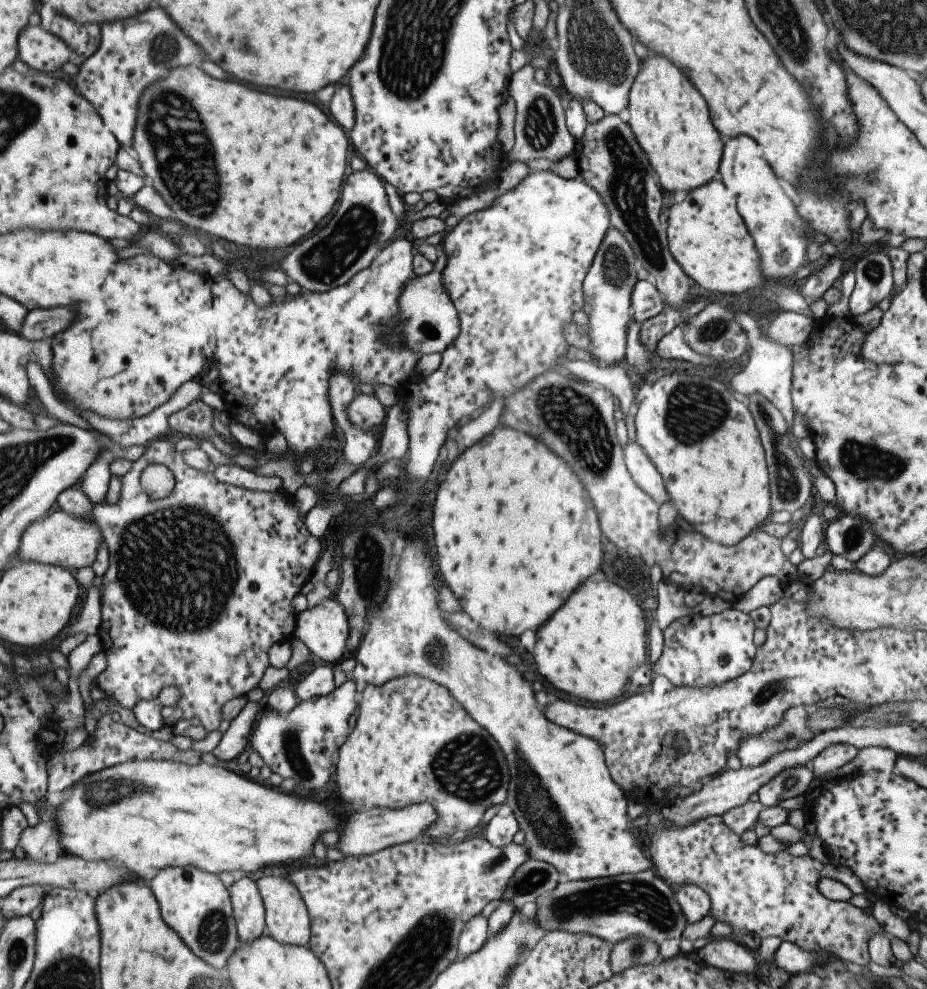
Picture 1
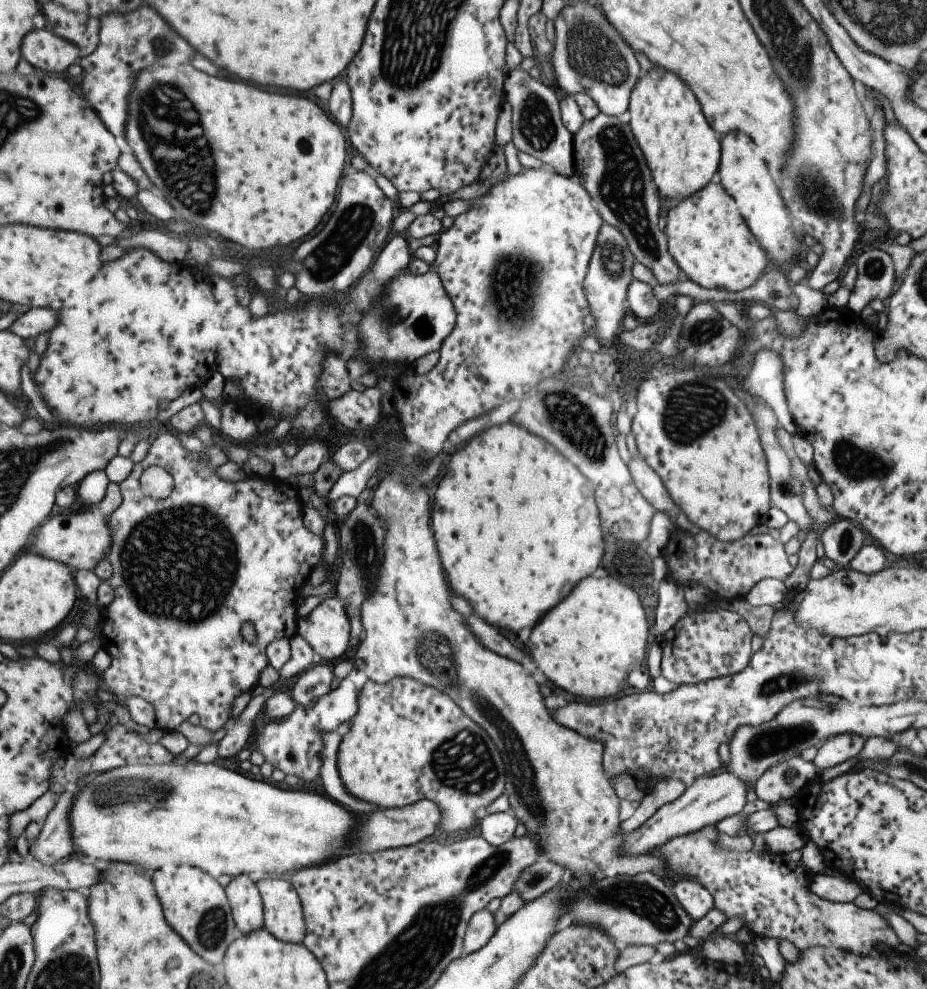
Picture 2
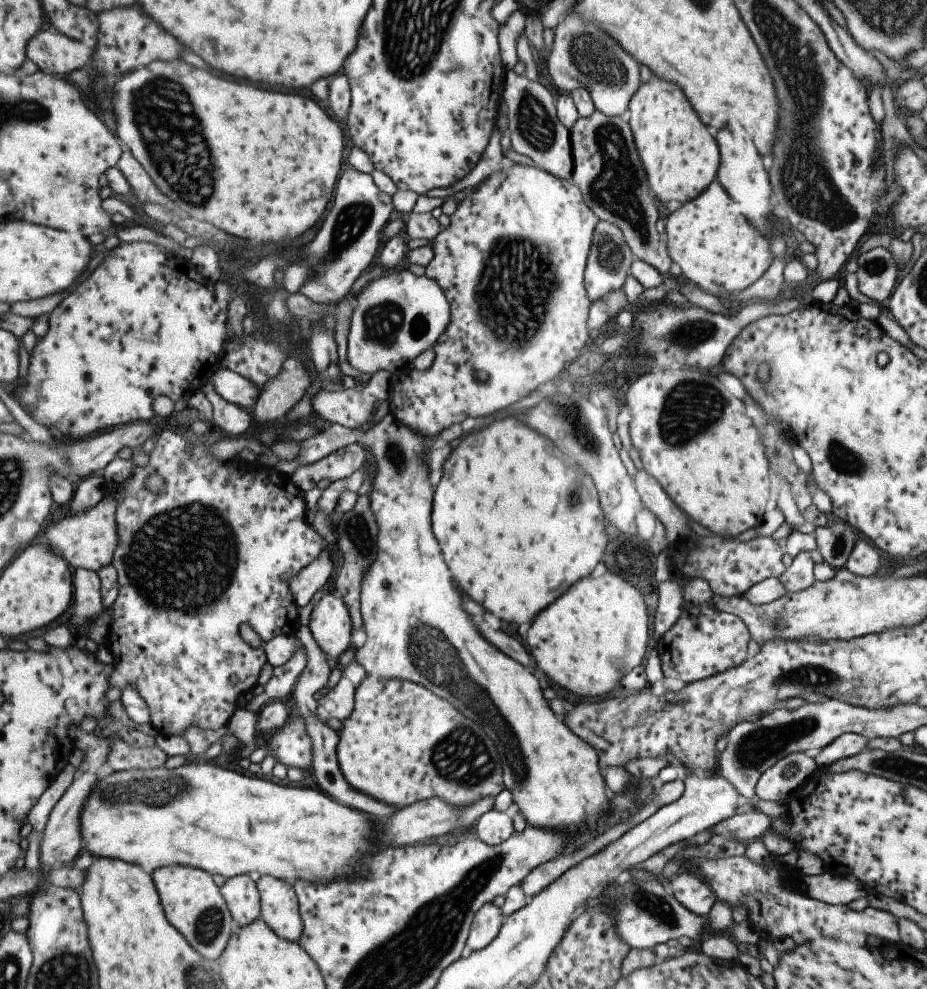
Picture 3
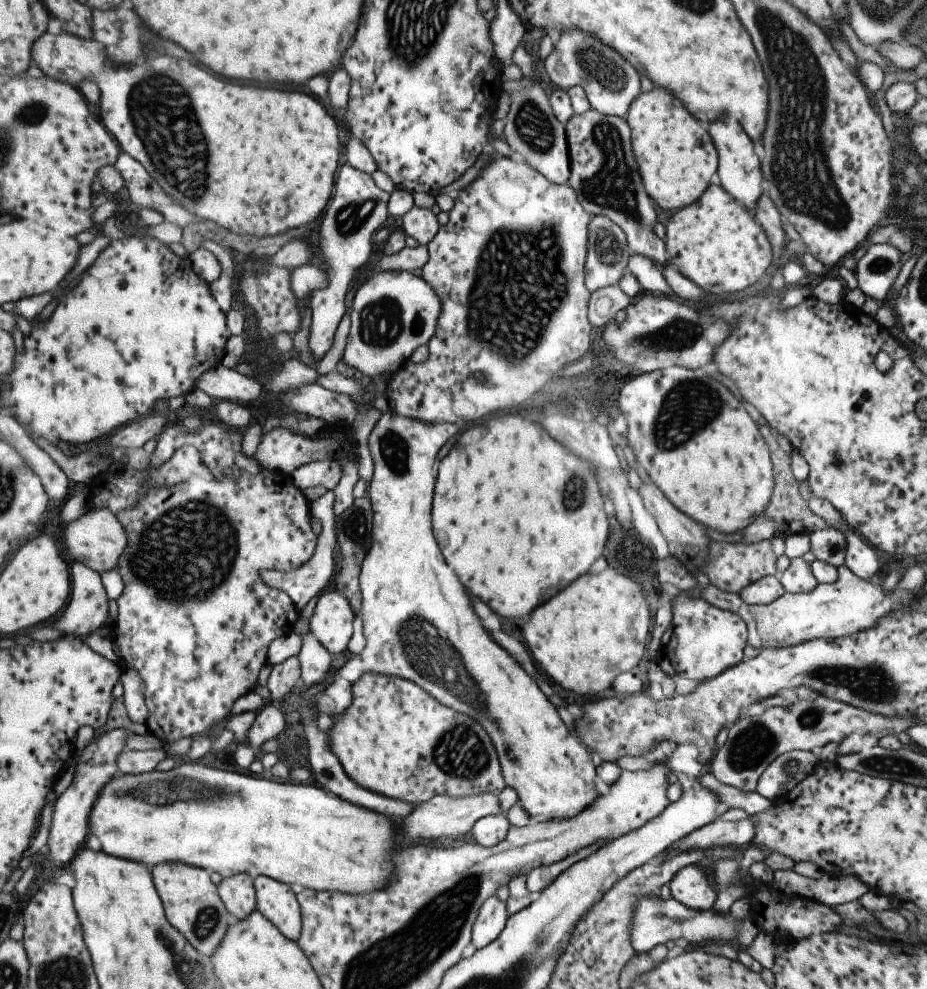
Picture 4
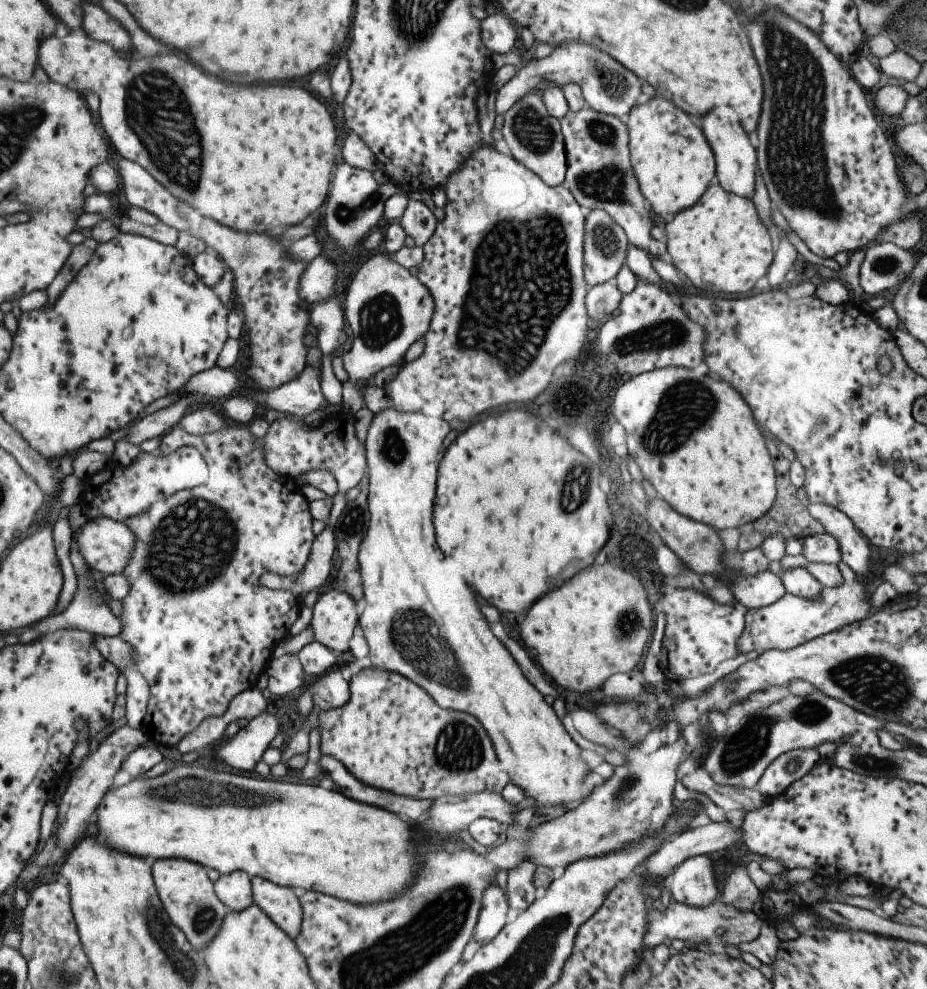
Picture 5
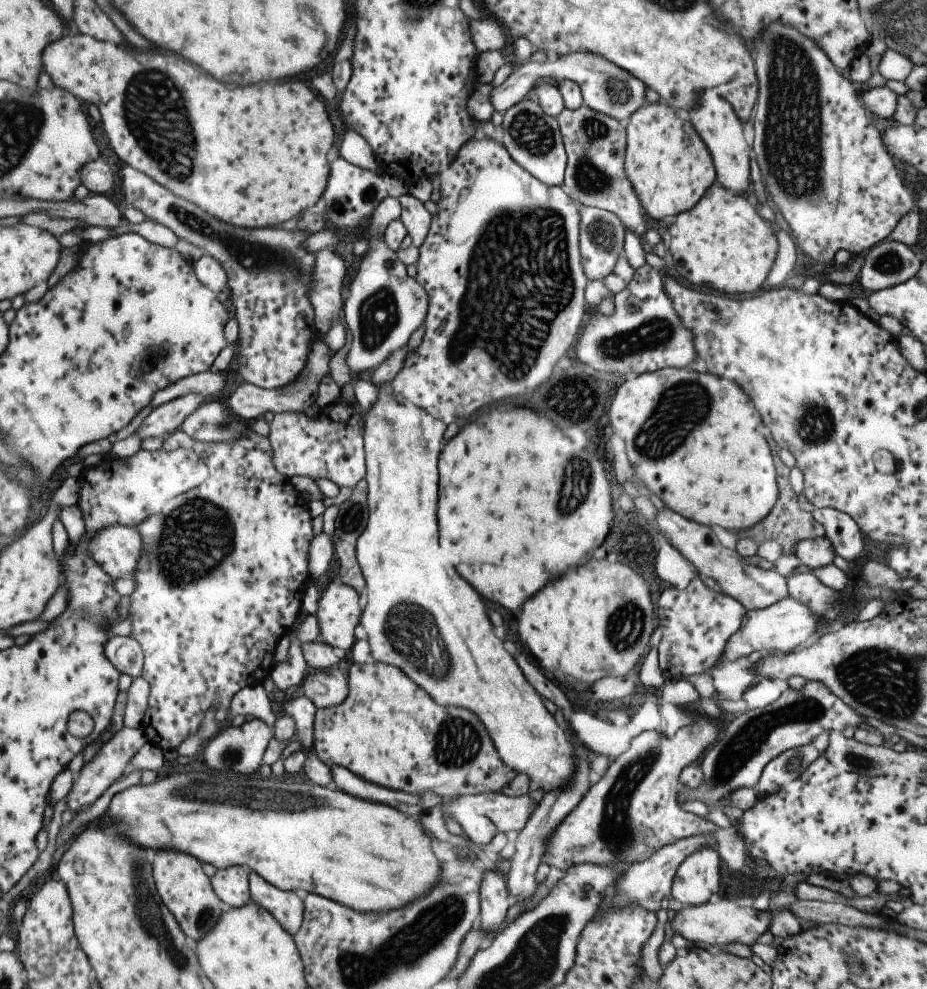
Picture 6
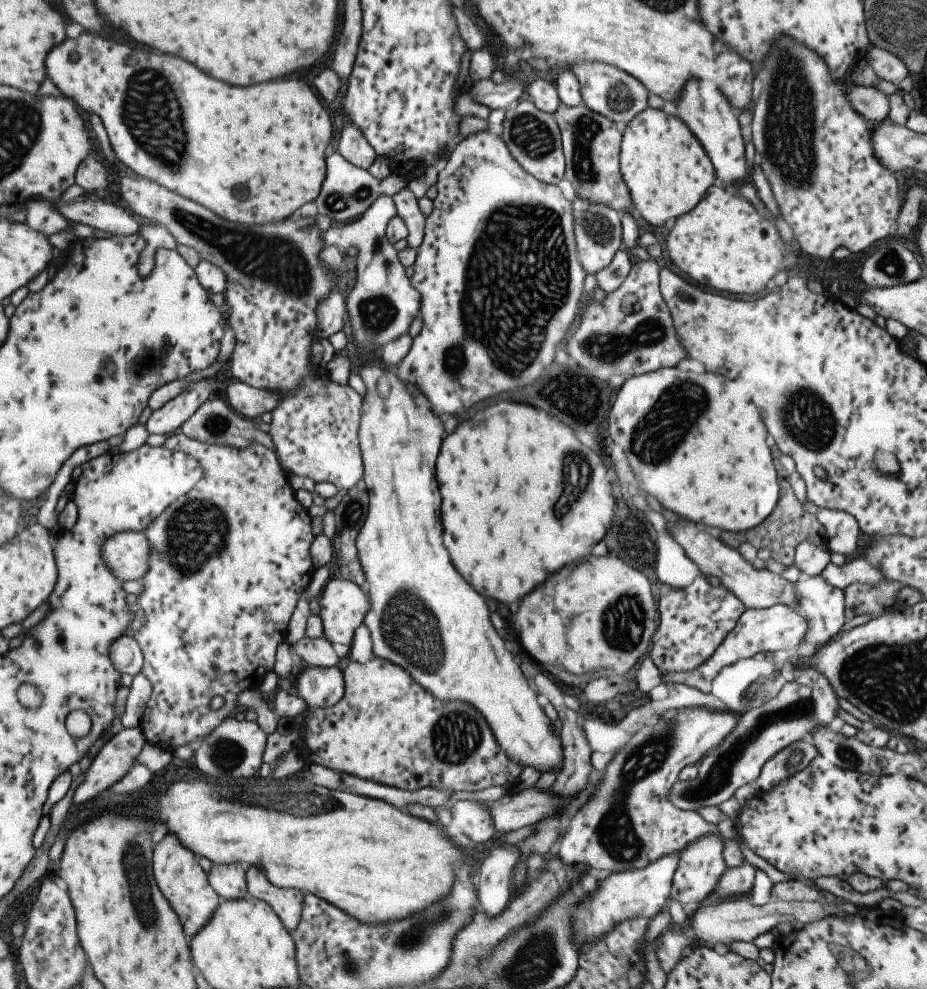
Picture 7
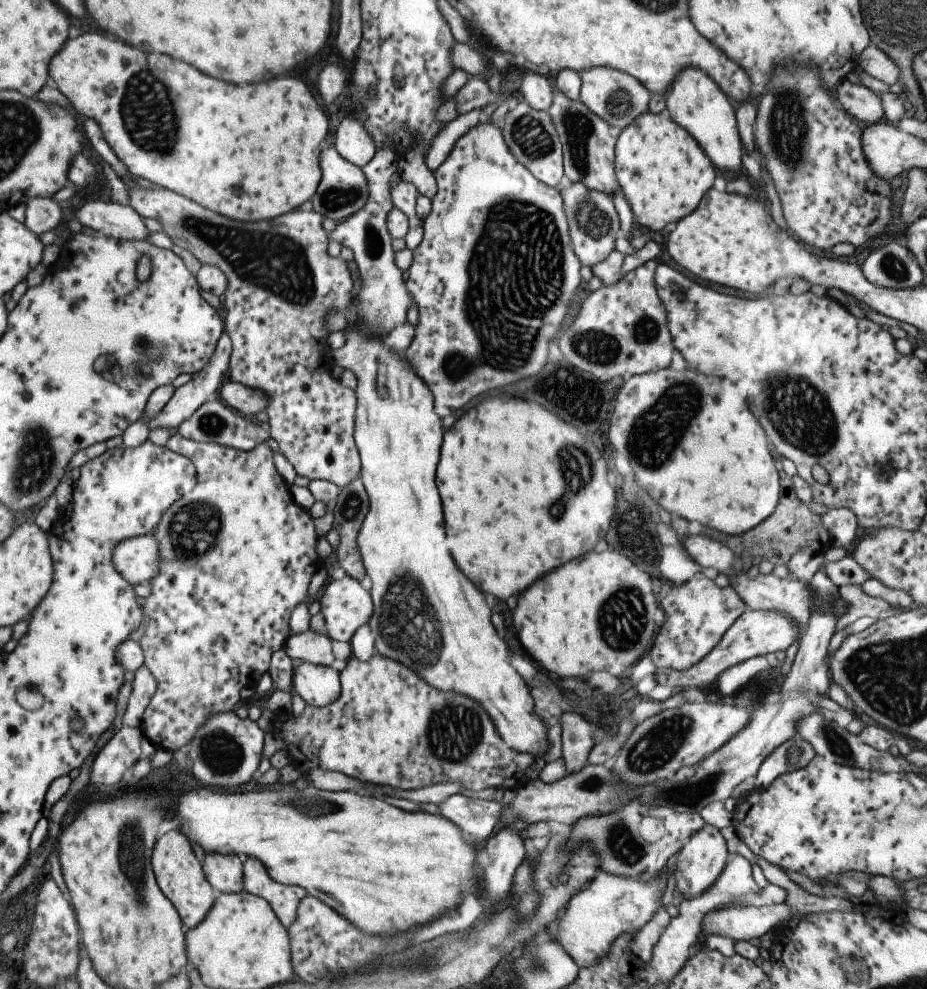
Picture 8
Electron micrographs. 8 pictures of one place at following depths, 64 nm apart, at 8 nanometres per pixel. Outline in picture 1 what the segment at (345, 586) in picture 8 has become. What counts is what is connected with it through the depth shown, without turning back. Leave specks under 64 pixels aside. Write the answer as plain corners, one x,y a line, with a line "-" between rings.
333,596
295,615
293,634
306,650
323,662
338,663
346,655
348,623
343,608

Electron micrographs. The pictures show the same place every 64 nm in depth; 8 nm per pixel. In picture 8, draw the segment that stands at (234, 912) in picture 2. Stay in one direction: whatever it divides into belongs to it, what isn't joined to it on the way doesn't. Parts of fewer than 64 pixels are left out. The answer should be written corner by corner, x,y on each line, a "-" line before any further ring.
205,855
202,870
207,883
222,894
236,894
243,890
243,859
237,855

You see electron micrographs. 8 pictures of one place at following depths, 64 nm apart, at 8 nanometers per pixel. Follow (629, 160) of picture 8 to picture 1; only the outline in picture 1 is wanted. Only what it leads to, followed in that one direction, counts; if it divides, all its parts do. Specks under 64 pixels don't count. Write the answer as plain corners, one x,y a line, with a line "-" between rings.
651,53
639,64
638,74
628,93
626,108
629,110
629,121
627,124
638,146
646,155
649,165
656,173
661,190
664,194
672,194
676,190
691,191
710,182
715,172
719,171
723,142
709,120
705,100
691,86
691,82
681,74
681,70
665,56

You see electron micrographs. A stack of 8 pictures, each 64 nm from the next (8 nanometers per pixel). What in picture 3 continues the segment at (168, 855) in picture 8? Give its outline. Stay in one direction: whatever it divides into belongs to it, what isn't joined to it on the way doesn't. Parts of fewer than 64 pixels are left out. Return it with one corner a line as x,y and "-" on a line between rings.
185,865
159,867
149,875
167,922
185,938
187,944
199,956
214,962
215,958
223,952
227,940
231,938
235,923
219,894
219,887
213,883
211,875
204,870

